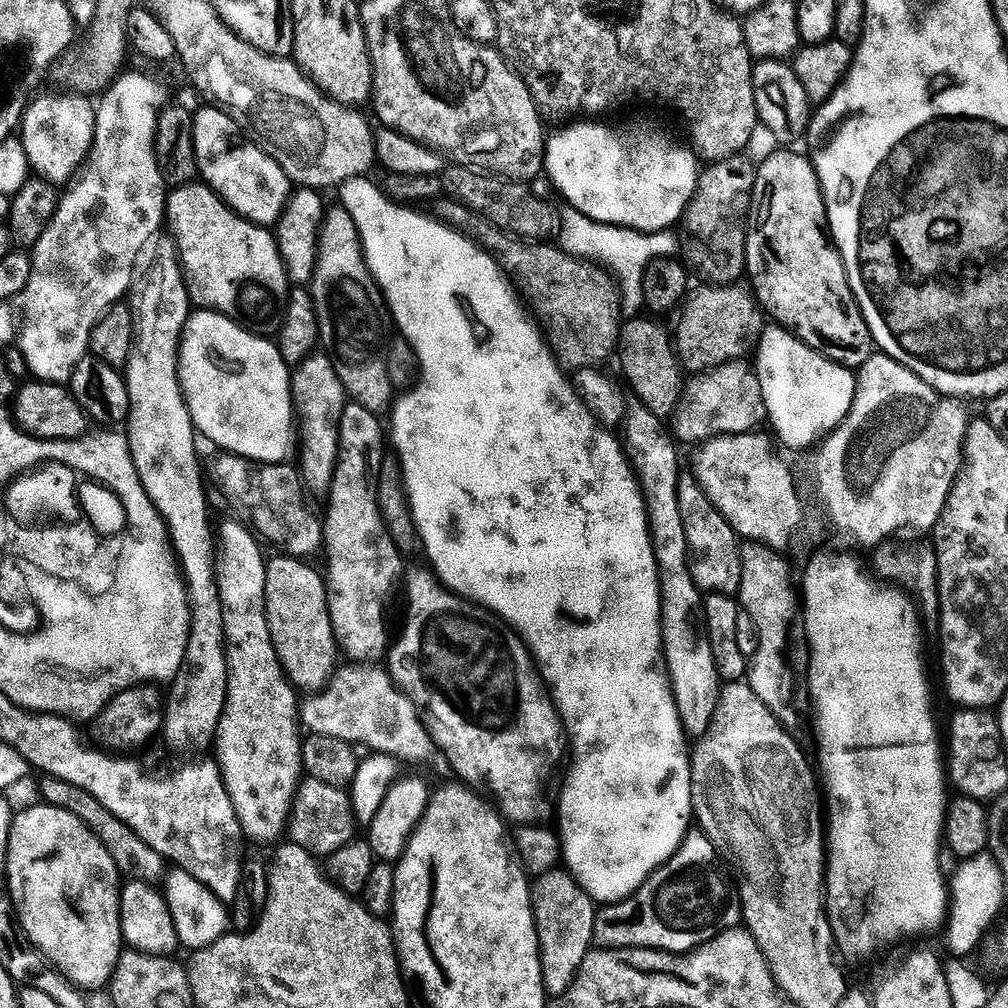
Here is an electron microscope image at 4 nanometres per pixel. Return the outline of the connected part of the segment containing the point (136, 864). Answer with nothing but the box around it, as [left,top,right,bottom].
[40,775,166,882]

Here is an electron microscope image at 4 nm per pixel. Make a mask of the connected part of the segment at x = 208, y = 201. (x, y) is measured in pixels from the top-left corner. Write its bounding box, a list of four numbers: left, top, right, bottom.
[166,182,290,338]

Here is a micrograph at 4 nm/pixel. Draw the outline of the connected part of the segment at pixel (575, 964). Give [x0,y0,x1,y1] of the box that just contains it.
[532,870,598,998]

